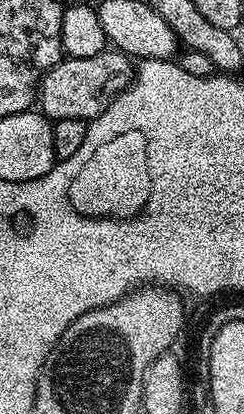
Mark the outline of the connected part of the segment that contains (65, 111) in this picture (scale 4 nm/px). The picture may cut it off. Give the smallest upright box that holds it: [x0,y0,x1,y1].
[37,50,135,122]

